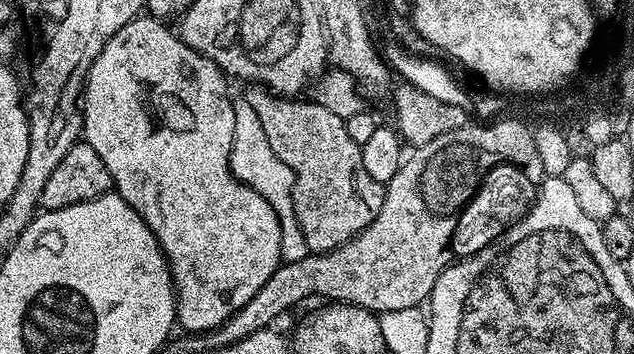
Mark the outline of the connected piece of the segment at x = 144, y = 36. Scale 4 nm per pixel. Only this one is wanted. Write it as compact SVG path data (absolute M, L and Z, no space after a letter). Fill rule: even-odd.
M140 16L134 18L129 24L125 24L125 28L121 28L117 36L110 38L105 48L101 48L101 56L93 60L93 68L89 68L83 85L82 141L88 142L93 152L97 152L101 160L105 160L105 168L109 168L109 176L114 189L134 208L137 216L141 216L145 224L149 224L153 236L159 241L163 255L171 265L171 278L175 282L175 316L178 325L184 326L182 328L184 331L204 334L206 330L215 330L221 324L225 324L229 316L245 308L245 304L249 304L249 300L253 300L253 296L261 292L269 276L273 276L275 269L281 265L281 224L269 200L265 200L261 192L253 192L253 188L249 188L243 182L238 182L231 171L235 102L230 92L227 91L228 75L223 73L220 66L213 64L213 60L189 48L189 44L182 42L174 29L167 30L167 26L166 21L150 16Z

